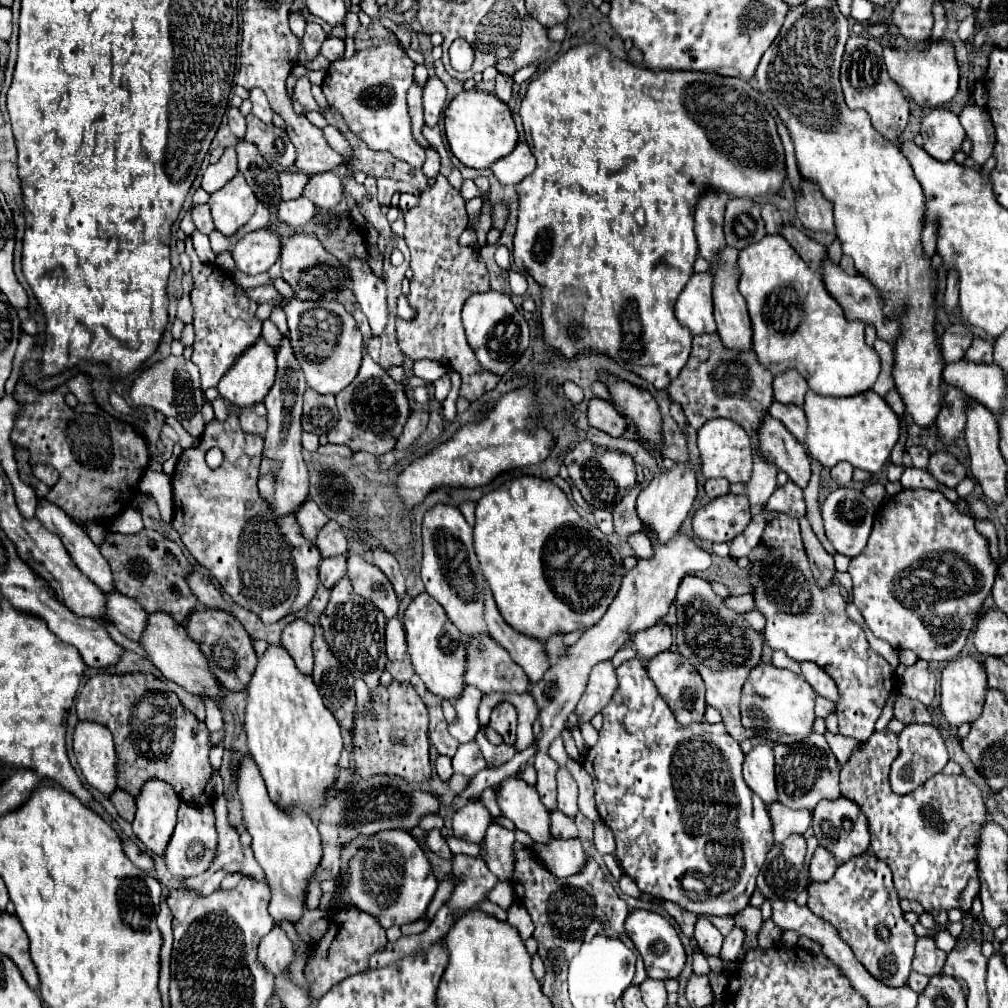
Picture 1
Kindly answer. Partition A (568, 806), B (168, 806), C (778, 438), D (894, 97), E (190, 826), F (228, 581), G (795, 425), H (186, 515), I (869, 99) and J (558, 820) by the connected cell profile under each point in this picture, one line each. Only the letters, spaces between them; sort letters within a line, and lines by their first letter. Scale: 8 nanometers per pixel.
A
B
C
D I
E
F H
G
J

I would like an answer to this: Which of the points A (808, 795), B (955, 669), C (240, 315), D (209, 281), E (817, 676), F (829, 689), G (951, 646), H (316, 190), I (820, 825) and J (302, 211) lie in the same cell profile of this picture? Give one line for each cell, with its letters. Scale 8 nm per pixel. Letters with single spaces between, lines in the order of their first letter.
A
B
C D
E F
G
H
I
J

